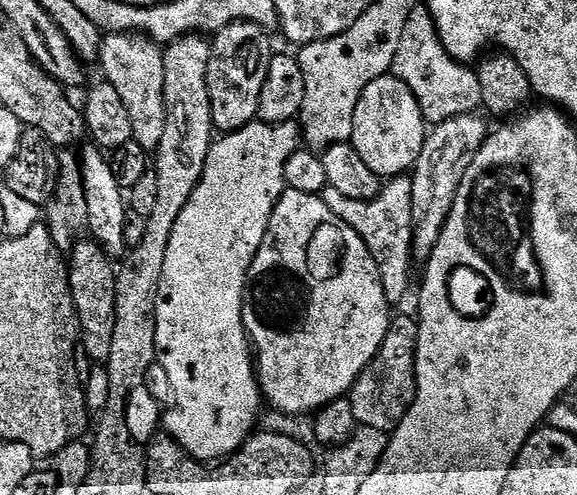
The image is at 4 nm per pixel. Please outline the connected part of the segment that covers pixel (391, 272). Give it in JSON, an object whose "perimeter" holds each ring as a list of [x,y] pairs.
{"perimeter":[[[412,176],[394,177],[386,180],[378,196],[369,200],[353,201],[330,187],[323,193],[327,207],[331,207],[339,220],[353,228],[369,248],[369,255],[381,274],[381,286],[386,298],[393,303],[404,295],[409,285],[409,267],[413,262],[412,185]]]}

